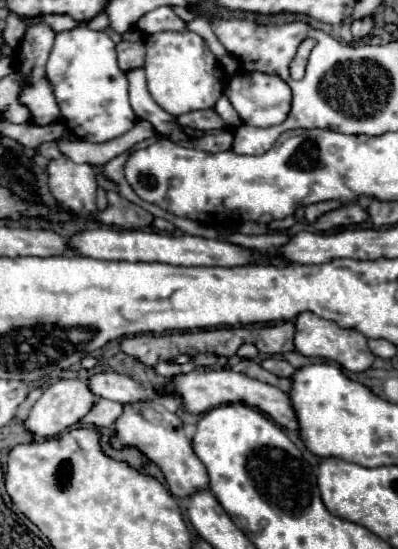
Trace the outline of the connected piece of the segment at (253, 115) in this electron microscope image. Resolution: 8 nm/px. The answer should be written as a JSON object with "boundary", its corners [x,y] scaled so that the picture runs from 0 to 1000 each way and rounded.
{"boundary":[[[595,128],[565,142],[565,175],[575,179],[580,193],[590,197],[590,204],[616,226],[651,230],[651,233],[696,230],[716,222],[731,200],[731,160],[696,135],[666,135],[646,128],[641,131]]]}

